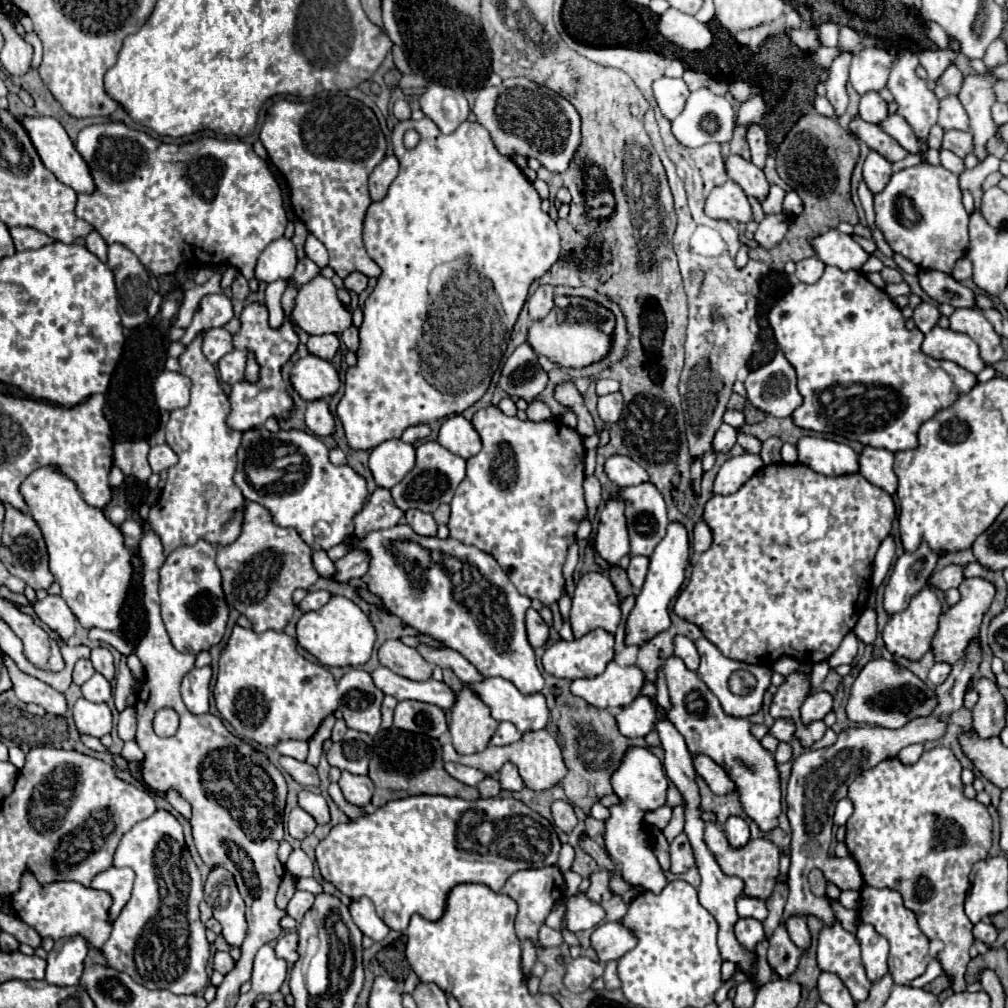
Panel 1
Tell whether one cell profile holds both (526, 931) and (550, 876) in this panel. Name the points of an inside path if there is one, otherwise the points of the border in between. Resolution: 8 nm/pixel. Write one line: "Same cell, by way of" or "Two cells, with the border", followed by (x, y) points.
Same cell, by way of (523, 906)

